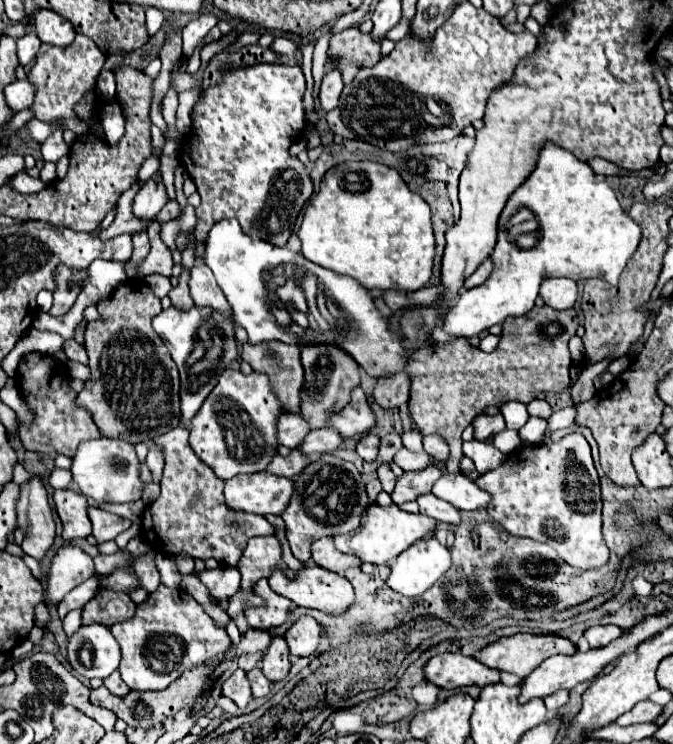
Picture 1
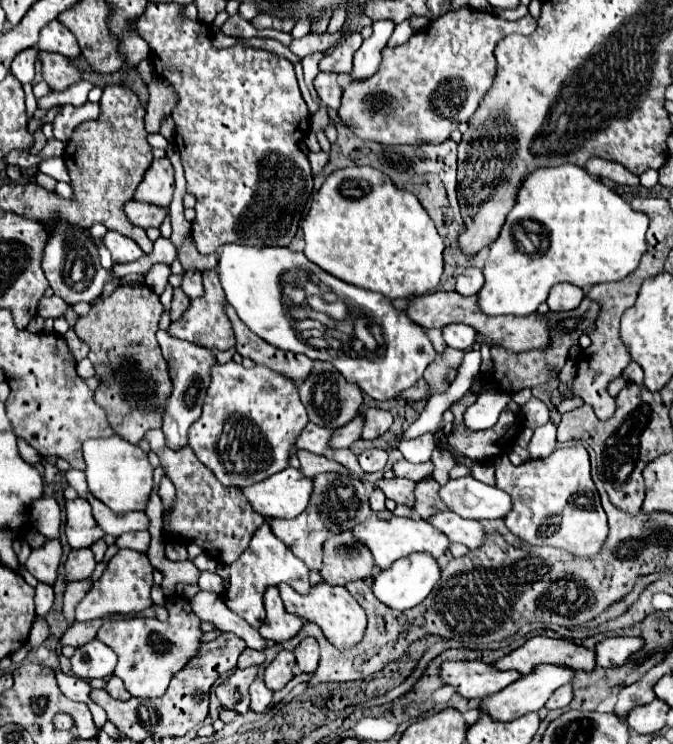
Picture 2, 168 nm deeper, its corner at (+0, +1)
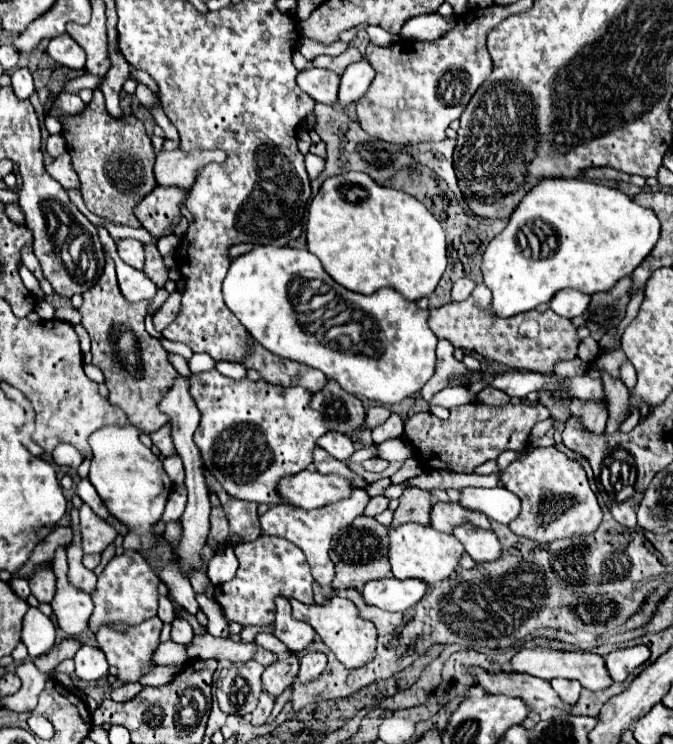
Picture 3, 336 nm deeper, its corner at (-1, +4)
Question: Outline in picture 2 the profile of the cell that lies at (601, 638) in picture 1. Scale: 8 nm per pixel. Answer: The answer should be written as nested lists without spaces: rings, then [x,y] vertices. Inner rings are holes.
[[[607,637],[599,641],[595,647],[597,665],[601,667],[621,665],[627,657],[637,653],[641,647],[643,647],[641,637]]]

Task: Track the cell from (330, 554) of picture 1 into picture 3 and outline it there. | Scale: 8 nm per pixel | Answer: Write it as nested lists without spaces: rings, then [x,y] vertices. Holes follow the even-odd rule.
[[[368,516],[356,518],[348,528],[344,528],[332,538],[330,558],[336,566],[336,578],[332,580],[334,590],[346,590],[346,588],[362,590],[364,584],[370,580],[390,578],[392,572],[388,564],[388,528]]]

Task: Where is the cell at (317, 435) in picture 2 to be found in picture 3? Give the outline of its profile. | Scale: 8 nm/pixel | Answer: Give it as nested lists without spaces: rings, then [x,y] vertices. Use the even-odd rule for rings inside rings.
[[[328,432],[318,440],[318,446],[324,448],[326,452],[330,452],[336,460],[346,462],[352,454],[354,454],[354,444],[348,436],[338,434],[338,432]]]

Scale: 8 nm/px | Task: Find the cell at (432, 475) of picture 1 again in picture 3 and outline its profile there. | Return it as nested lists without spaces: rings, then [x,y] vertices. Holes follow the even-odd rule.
[[[442,502],[434,504],[434,508],[432,508],[432,526],[438,532],[452,534],[452,528],[462,526],[462,524],[474,524],[478,528],[490,528],[488,518],[480,512],[466,510],[460,504],[442,504]]]

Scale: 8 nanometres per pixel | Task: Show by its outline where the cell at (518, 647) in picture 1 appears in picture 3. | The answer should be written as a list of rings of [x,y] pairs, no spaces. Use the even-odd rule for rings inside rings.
[[[522,648],[512,658],[512,668],[516,672],[528,672],[530,676],[542,678],[542,680],[554,680],[554,678],[568,678],[578,680],[588,690],[604,690],[612,684],[608,670],[604,666],[604,658],[592,652],[554,652],[554,650],[542,650],[542,648]]]

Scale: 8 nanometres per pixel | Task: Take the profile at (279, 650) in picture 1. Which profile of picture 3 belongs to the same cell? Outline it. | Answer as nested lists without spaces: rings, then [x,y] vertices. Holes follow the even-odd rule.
[[[288,654],[286,658],[270,664],[264,670],[264,674],[262,674],[264,690],[270,696],[280,696],[286,688],[292,686],[296,676],[298,676],[298,656],[296,654]]]

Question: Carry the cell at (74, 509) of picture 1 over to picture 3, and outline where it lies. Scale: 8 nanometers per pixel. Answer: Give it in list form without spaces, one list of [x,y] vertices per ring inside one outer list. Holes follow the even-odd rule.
[[[90,506],[80,508],[80,530],[82,530],[82,550],[86,554],[102,554],[108,544],[114,542],[118,532],[100,516],[96,516]]]

